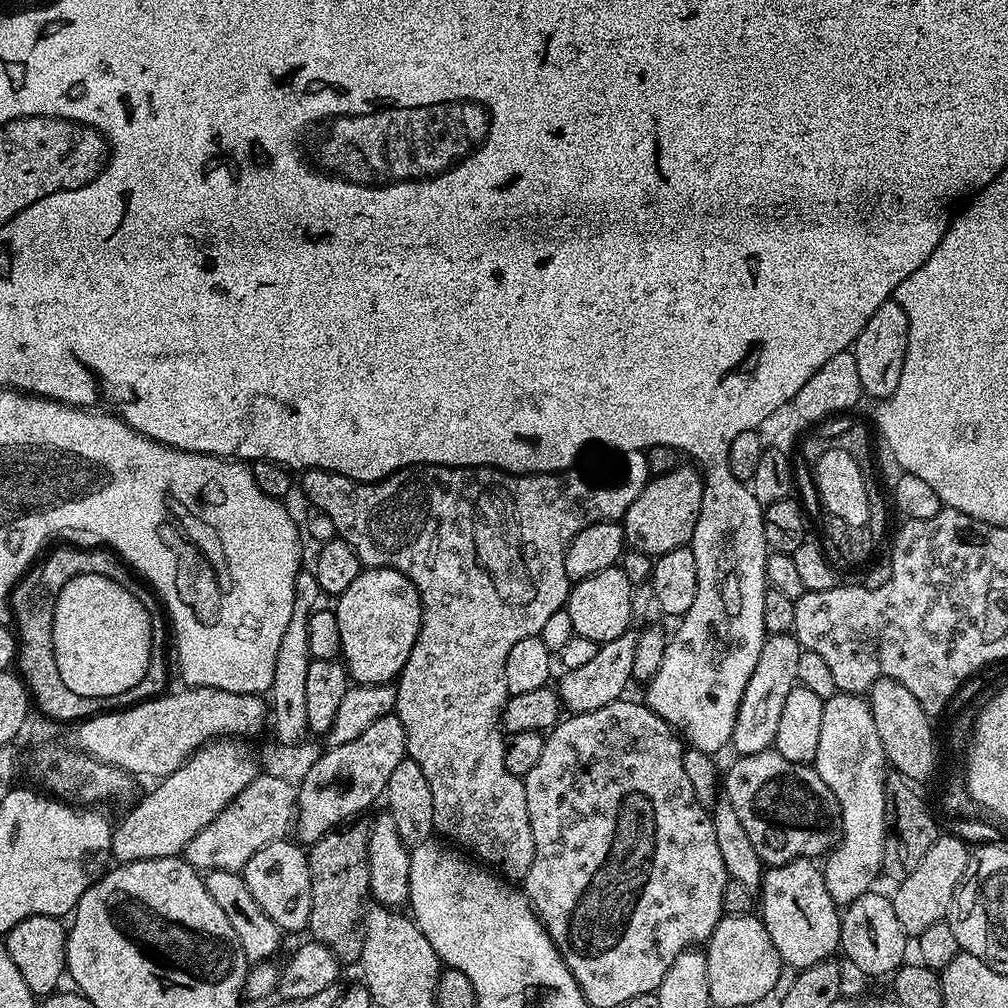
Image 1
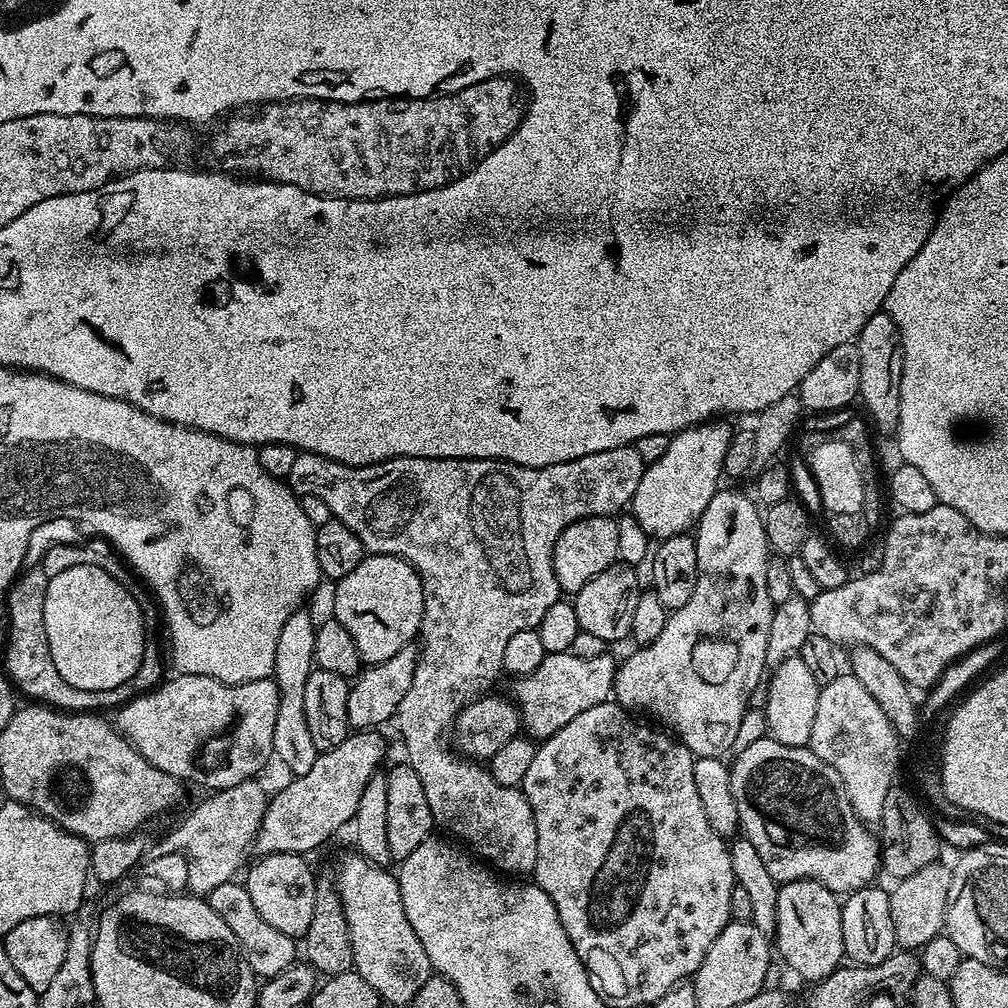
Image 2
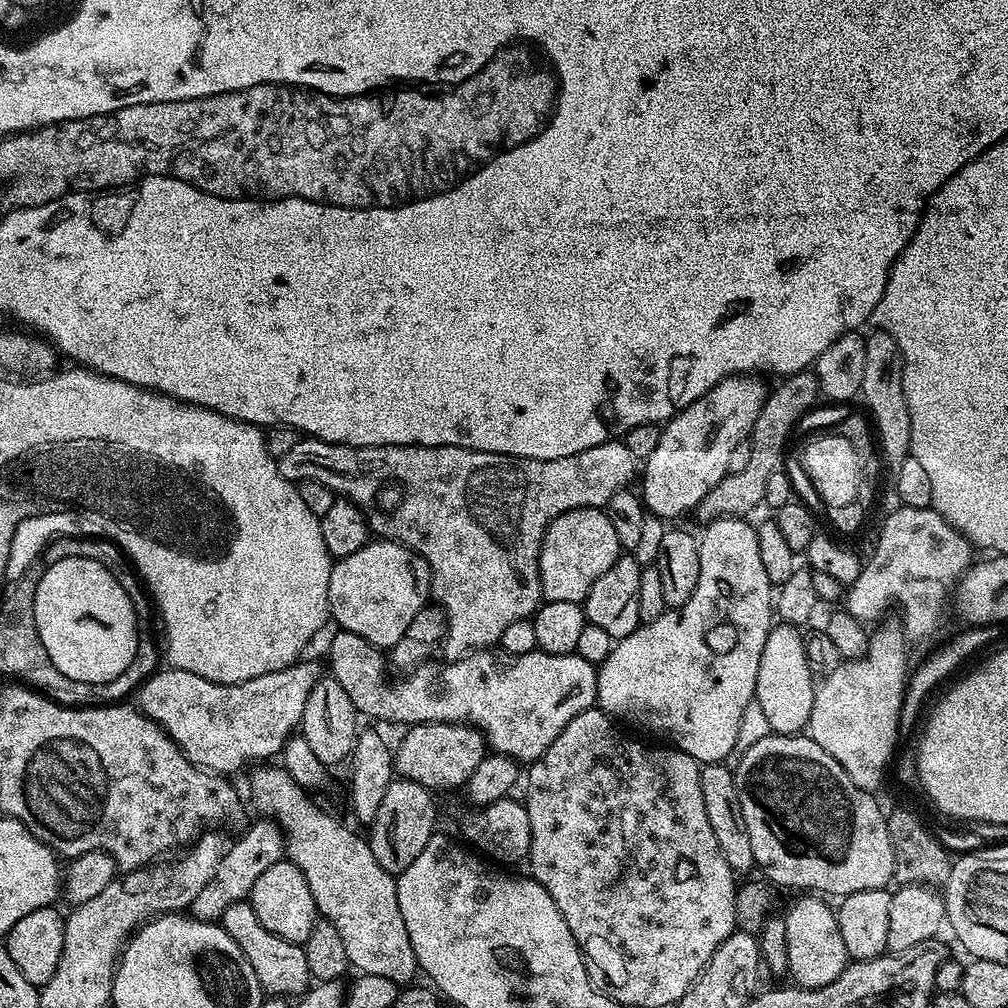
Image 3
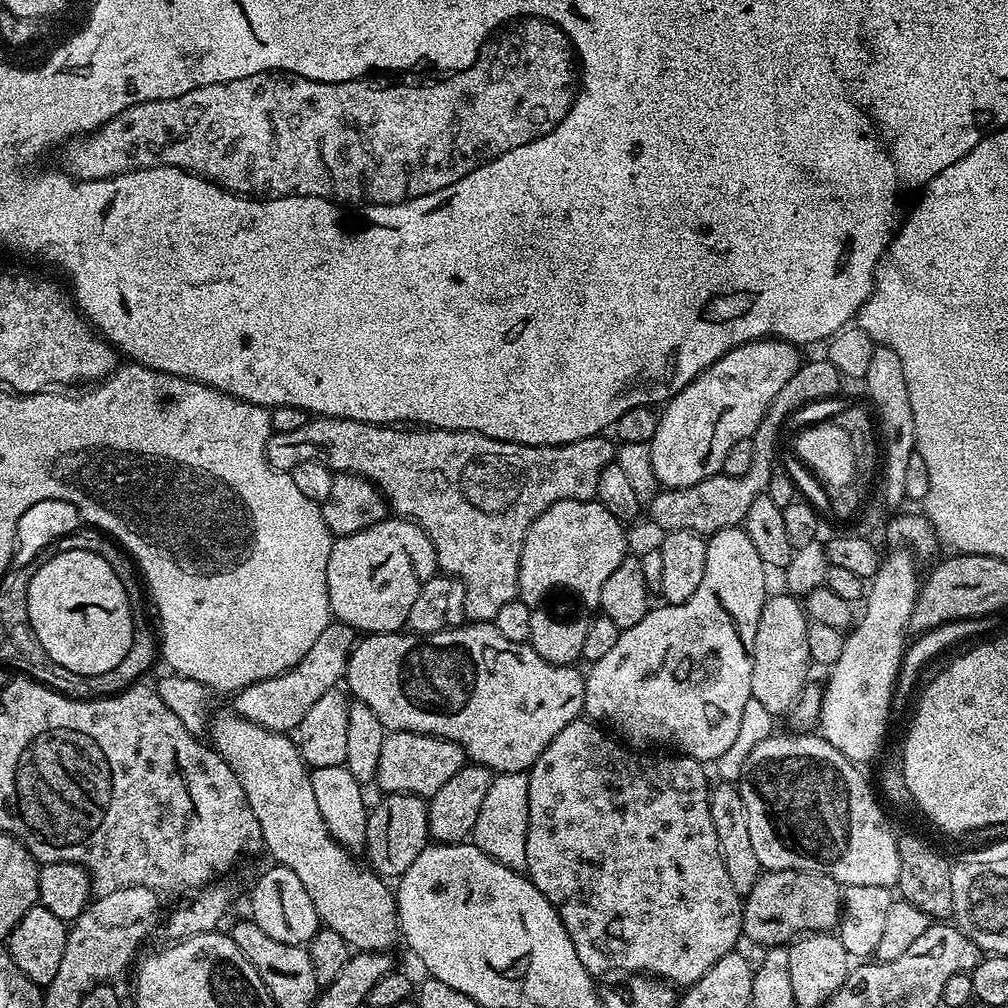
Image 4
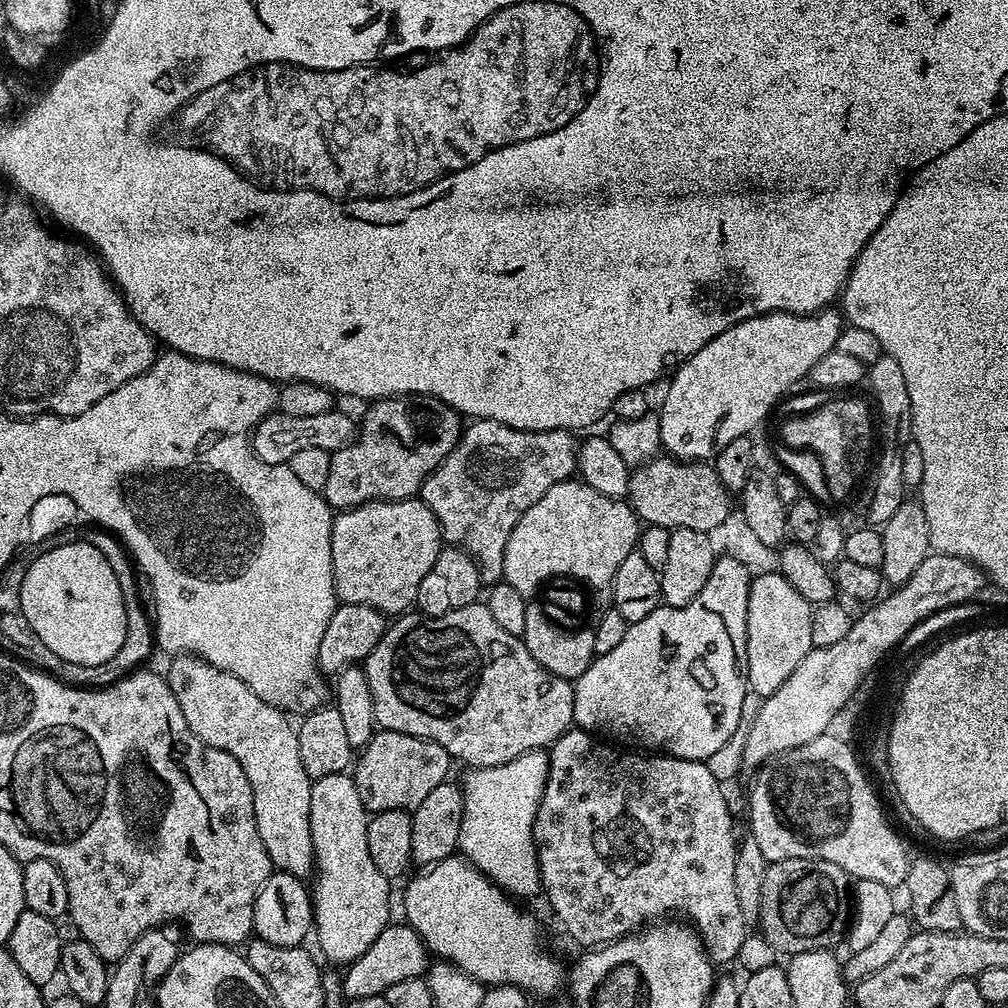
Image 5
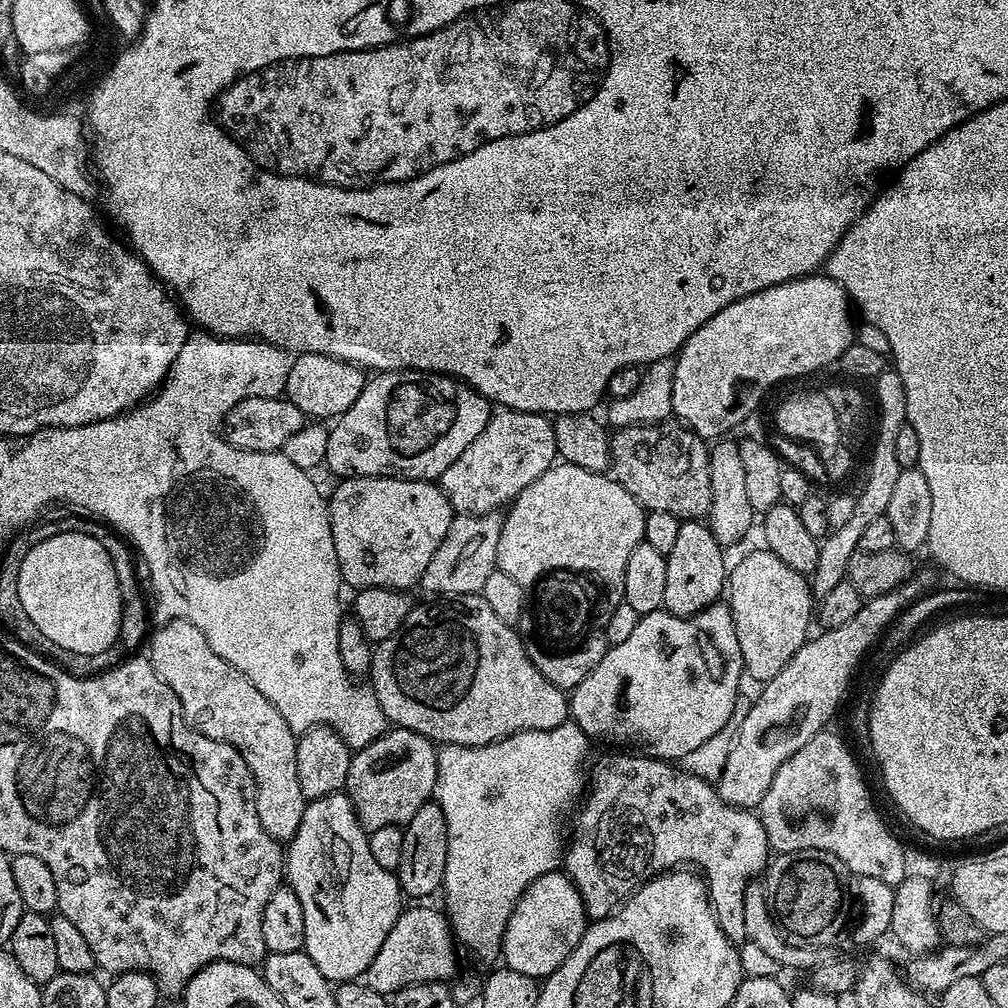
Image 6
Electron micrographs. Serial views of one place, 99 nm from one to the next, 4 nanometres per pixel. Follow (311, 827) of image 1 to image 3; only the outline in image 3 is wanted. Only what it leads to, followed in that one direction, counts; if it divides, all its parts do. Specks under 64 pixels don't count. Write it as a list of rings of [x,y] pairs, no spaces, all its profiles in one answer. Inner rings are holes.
[[[259,818],[233,844],[225,847],[221,861],[218,862],[218,868],[214,873],[214,878],[199,891],[198,896],[194,898],[190,915],[194,920],[207,920],[209,922],[218,922],[222,914],[226,914],[226,909],[239,900],[248,900],[254,890],[254,882],[274,862],[285,859],[284,834],[274,820]]]

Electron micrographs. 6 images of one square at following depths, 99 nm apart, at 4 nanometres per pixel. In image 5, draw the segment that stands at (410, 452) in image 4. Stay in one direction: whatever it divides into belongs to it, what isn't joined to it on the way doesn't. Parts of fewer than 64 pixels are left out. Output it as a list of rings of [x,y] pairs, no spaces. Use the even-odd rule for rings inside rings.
[[[333,410],[326,414],[314,414],[306,418],[294,418],[282,411],[263,416],[250,433],[250,443],[257,458],[267,464],[287,464],[300,450],[320,447],[328,453],[335,453],[346,444],[353,443],[358,424],[344,412]],[[472,420],[469,425],[461,431],[454,450],[450,450],[445,460],[425,478],[418,496],[436,515],[443,539],[468,553],[479,565],[481,581],[491,586],[504,575],[506,542],[510,542],[510,534],[514,526],[518,526],[522,514],[526,514],[550,486],[573,479],[578,468],[578,440],[573,433],[562,430],[514,430],[493,420]]]

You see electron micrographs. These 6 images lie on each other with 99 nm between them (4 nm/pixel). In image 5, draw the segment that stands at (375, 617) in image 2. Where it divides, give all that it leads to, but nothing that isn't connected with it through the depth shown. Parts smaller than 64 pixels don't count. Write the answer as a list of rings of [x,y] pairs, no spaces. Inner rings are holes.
[[[413,498],[411,500],[371,500],[369,504],[359,504],[356,508],[349,508],[341,511],[332,522],[332,577],[336,587],[337,601],[345,604],[361,604],[362,606],[374,606],[379,612],[396,618],[407,613],[416,603],[418,588],[422,583],[422,578],[430,572],[434,566],[435,559],[438,558],[442,549],[442,533],[440,524],[436,520],[436,515],[426,506],[423,500]]]

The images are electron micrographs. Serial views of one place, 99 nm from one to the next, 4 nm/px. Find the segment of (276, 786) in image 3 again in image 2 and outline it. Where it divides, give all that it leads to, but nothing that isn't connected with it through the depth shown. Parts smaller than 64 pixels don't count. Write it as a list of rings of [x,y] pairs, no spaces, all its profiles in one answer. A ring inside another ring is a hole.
[[[351,854],[340,864],[340,869],[334,875],[334,887],[340,897],[346,922],[350,930],[350,942],[354,950],[353,969],[378,990],[381,1001],[385,1005],[400,1004],[406,1006],[422,990],[426,981],[434,975],[434,969],[426,950],[422,950],[422,942],[418,942],[418,934],[410,926],[406,918],[406,910],[402,906],[400,881],[383,867],[370,863],[359,854]]]

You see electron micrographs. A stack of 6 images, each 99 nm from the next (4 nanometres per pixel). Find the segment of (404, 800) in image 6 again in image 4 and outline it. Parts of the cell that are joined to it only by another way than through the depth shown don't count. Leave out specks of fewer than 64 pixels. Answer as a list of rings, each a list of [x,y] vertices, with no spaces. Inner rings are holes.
[[[388,732],[382,742],[382,755],[378,757],[378,770],[376,771],[375,787],[381,788],[384,794],[414,794],[431,798],[438,794],[438,790],[445,785],[458,770],[462,770],[466,763],[464,751],[454,742],[437,736],[427,736],[417,732]]]

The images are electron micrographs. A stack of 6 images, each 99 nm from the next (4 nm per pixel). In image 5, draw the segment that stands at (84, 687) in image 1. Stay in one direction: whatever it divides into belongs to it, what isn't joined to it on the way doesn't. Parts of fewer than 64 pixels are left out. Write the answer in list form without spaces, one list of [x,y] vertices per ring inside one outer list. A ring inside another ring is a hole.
[[[83,542],[58,546],[46,554],[42,554],[32,563],[30,570],[26,570],[26,578],[22,582],[22,614],[26,614],[26,622],[30,622],[34,634],[38,634],[38,638],[46,646],[46,650],[54,650],[54,654],[58,654],[58,658],[62,658],[68,664],[98,666],[102,662],[107,662],[121,648],[122,642],[126,642],[126,606],[122,586],[118,586],[118,578],[114,578],[114,570],[110,570],[110,562],[106,562],[106,558],[94,546]]]

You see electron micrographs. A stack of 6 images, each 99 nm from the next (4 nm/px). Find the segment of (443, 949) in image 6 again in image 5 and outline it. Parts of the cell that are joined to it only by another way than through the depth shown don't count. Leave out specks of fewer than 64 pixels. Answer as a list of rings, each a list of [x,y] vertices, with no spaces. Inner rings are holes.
[[[389,923],[388,927],[382,930],[382,934],[378,934],[374,946],[366,950],[366,954],[362,954],[347,965],[342,976],[345,997],[357,1000],[383,996],[387,988],[394,986],[394,982],[406,982],[406,978],[425,975],[430,964],[430,953],[424,947],[424,940],[408,923],[399,923]]]

